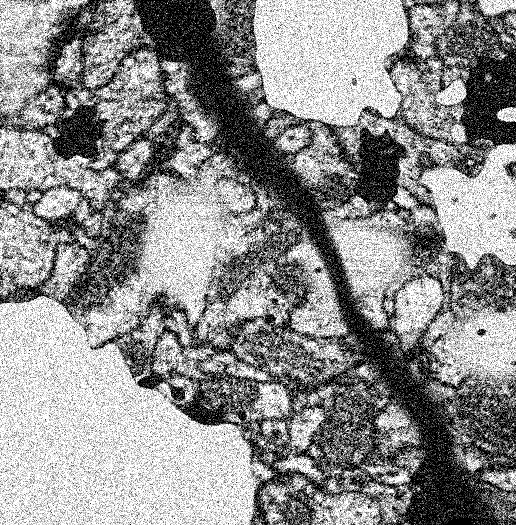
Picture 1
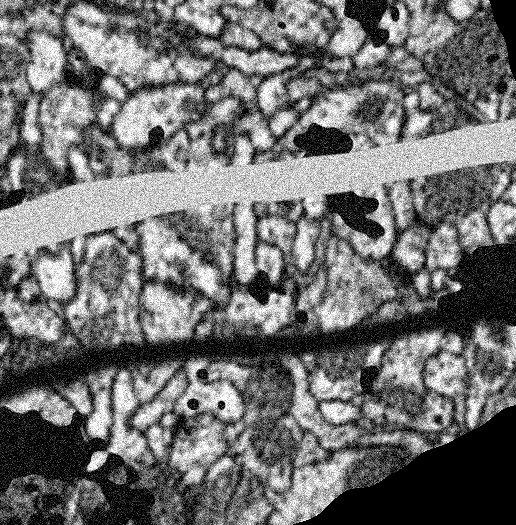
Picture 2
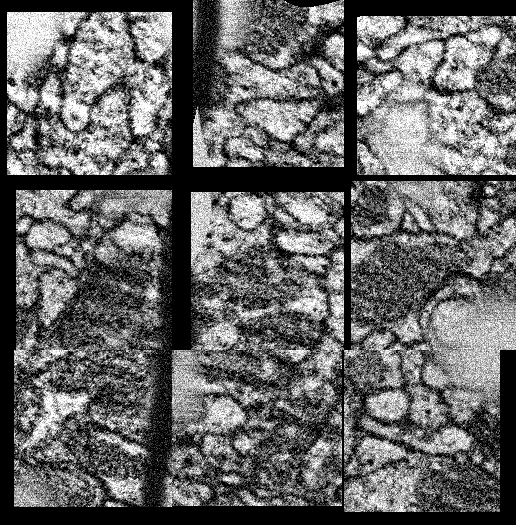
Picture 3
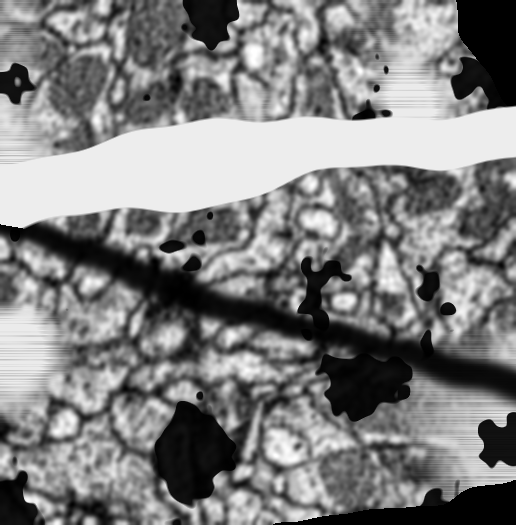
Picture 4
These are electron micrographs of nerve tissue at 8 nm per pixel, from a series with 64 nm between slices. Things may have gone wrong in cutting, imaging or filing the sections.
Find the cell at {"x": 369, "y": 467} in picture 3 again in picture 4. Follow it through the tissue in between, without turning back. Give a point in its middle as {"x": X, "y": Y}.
{"x": 339, "y": 23}

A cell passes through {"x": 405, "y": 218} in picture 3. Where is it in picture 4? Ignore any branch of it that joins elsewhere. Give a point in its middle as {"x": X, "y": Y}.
{"x": 118, "y": 93}

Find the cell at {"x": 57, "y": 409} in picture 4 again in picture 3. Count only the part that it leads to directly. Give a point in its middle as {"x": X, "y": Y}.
{"x": 153, "y": 38}

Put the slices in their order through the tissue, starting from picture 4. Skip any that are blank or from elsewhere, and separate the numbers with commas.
4, 2, 1, 3

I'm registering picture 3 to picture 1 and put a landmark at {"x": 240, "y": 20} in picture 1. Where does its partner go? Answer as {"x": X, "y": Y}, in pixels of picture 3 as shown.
{"x": 282, "y": 9}

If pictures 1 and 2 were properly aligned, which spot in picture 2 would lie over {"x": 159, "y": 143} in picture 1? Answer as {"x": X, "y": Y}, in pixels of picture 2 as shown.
{"x": 250, "y": 53}

